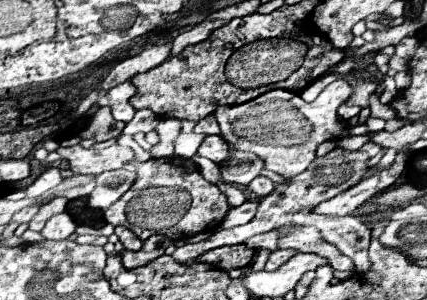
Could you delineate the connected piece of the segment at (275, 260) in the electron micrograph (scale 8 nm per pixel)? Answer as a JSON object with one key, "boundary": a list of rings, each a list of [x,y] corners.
{"boundary":[[[277,249],[277,251],[273,251],[273,253],[269,255],[267,263],[265,263],[265,269],[269,269],[269,271],[277,269],[277,267],[283,265],[287,259],[291,259],[295,253],[297,253],[295,249]]]}

